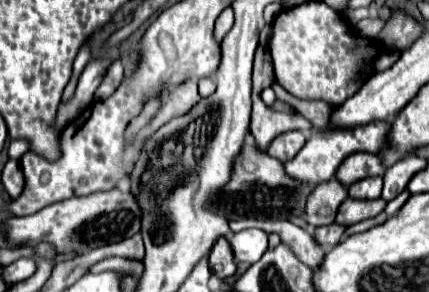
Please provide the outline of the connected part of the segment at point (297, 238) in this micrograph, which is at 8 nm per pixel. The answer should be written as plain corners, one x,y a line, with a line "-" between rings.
234,219
230,221
230,229
234,233
248,229
248,227
258,227
258,229
264,229
266,233
276,231
280,239
292,247
298,259
310,265
312,269
316,269
322,263
322,257
324,257
322,245
318,245
308,231
292,225
290,221
284,221
284,219

